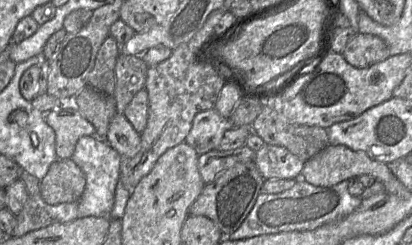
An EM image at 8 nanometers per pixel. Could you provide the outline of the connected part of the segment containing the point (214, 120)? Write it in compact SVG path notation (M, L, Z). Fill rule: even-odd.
M215 108L198 112L192 120L192 126L185 141L197 152L198 155L214 150L220 144L224 133L232 127L227 117L220 115Z

